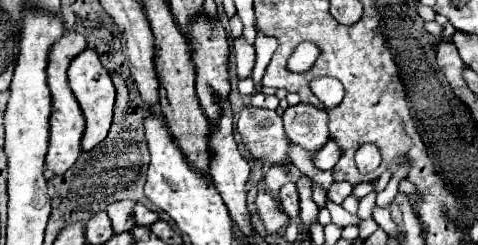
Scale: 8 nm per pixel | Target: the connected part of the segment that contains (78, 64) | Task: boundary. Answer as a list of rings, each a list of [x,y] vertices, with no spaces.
[[[85,50],[81,52],[69,66],[69,86],[83,110],[85,116],[85,132],[81,138],[81,148],[83,152],[93,150],[99,142],[105,140],[109,126],[111,126],[111,118],[113,118],[113,102],[115,102],[115,88],[113,82],[107,74],[107,70],[101,66],[97,54],[93,50]]]

